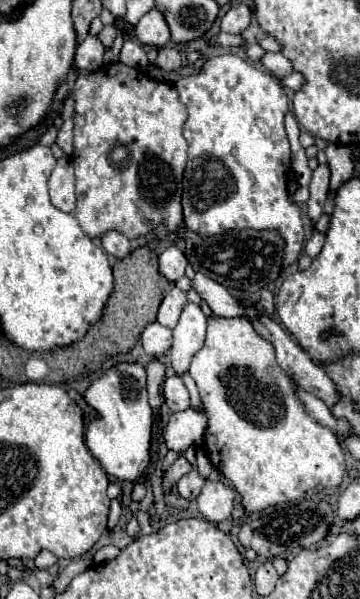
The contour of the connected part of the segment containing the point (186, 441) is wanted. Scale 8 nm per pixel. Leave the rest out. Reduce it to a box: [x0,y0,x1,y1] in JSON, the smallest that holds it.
[164,407,208,453]

